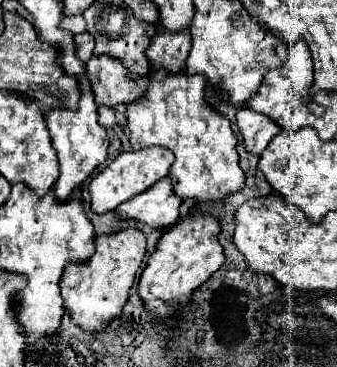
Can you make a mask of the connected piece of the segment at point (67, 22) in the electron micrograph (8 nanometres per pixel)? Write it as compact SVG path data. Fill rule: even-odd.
M68 16L60 22L60 28L62 30L68 30L72 34L82 34L86 30L86 22L82 16Z

